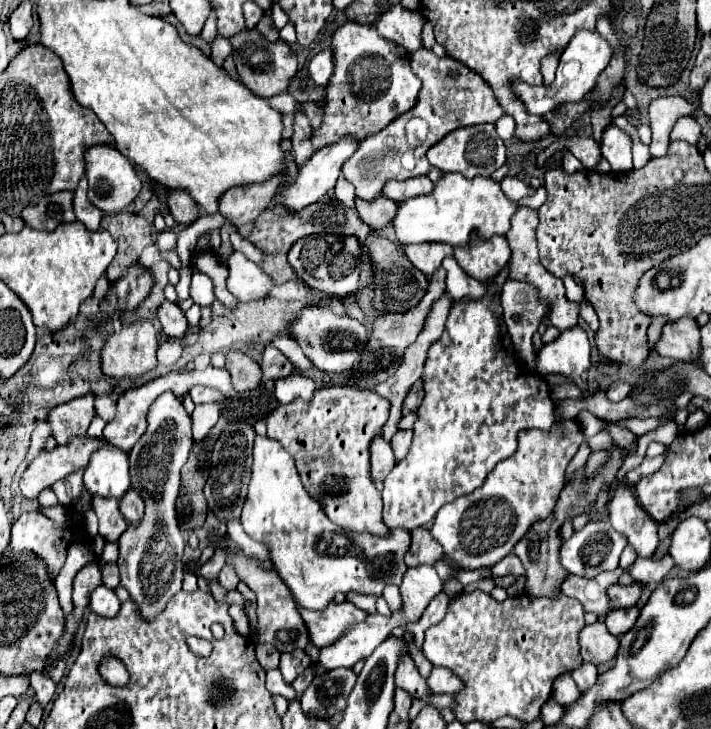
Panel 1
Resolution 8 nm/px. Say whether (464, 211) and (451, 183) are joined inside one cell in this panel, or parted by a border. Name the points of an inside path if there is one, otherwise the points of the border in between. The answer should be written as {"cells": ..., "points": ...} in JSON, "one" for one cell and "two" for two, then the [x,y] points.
{"cells":"one","points":[[467,208]]}

